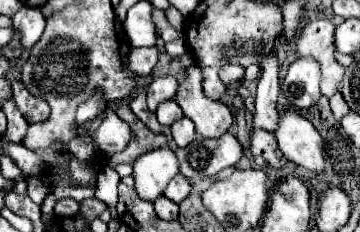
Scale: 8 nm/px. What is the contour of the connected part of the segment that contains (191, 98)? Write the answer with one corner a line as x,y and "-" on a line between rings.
195,62
187,68
185,80
181,82
175,94
175,100
183,108
183,114
193,120
195,130
201,136
207,138
221,136
223,132
229,130
233,122
229,106
223,104
221,100
211,100
203,92
203,74

